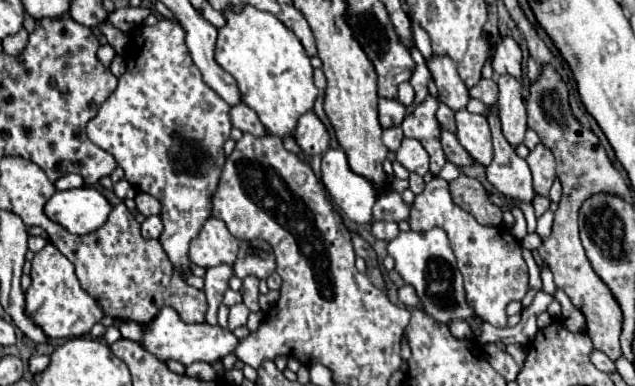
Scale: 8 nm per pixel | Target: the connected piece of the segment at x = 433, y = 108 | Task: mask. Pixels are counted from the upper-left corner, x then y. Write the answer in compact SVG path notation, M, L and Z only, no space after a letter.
M428 95L422 104L413 109L413 113L405 115L403 125L401 125L405 137L417 139L425 147L425 151L429 153L433 175L437 175L447 161L445 153L441 149L441 137L439 137L441 129L439 129L437 117L435 117L439 104L438 99Z

